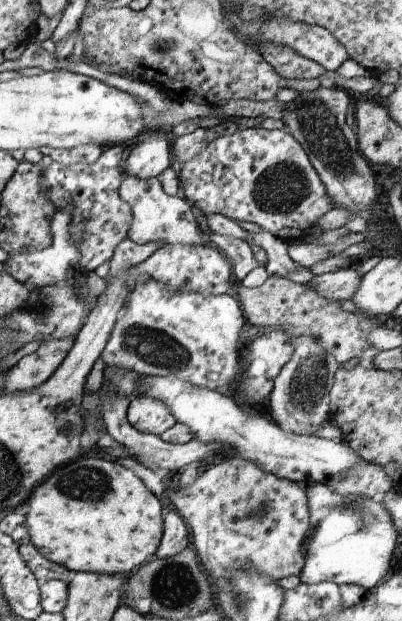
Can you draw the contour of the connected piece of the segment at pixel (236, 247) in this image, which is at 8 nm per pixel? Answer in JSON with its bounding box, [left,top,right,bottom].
[209,232,267,281]

